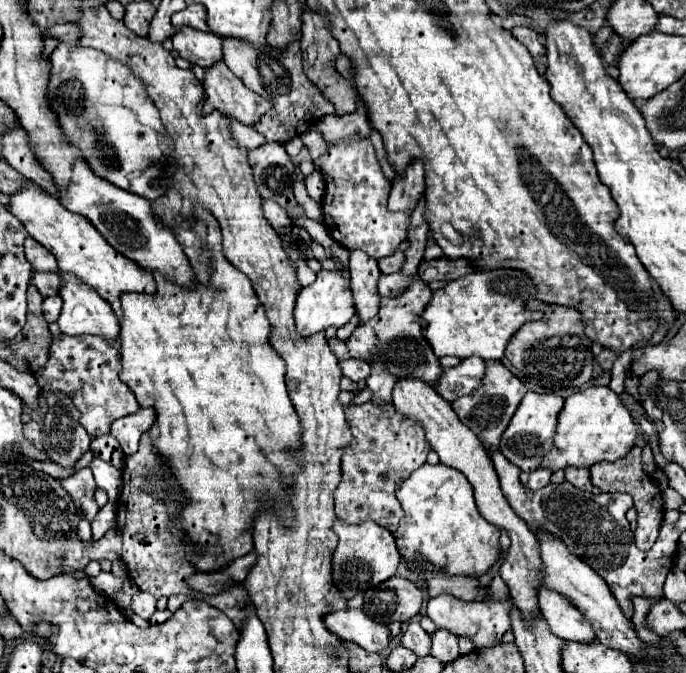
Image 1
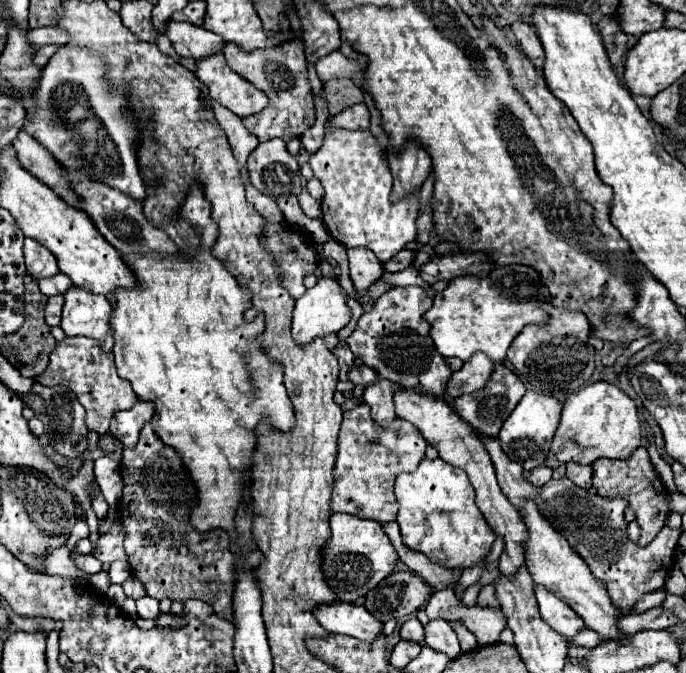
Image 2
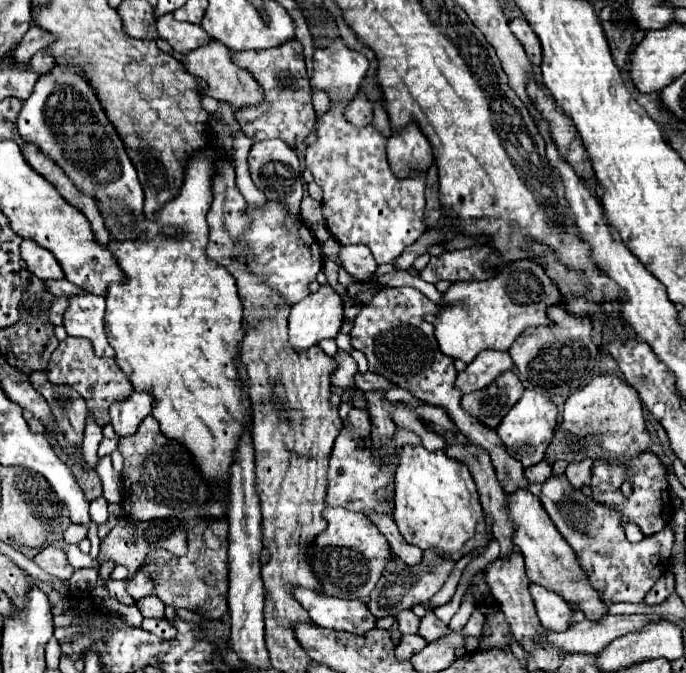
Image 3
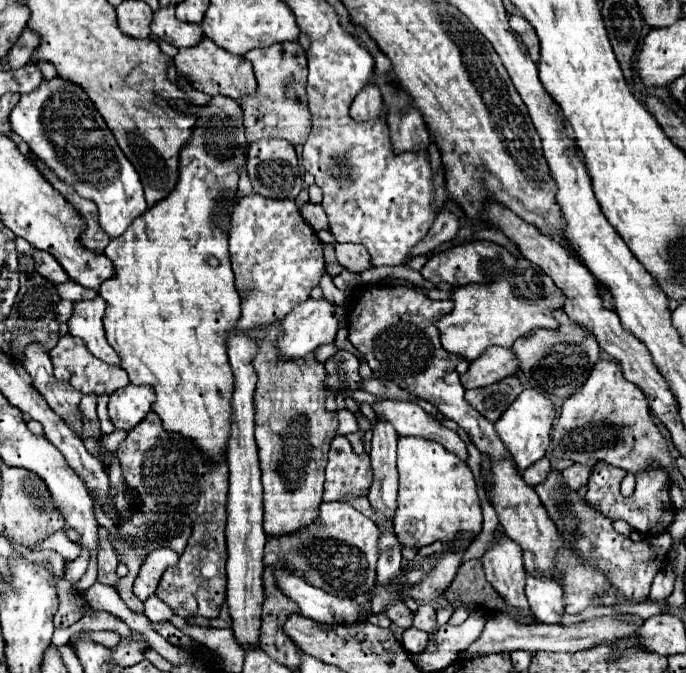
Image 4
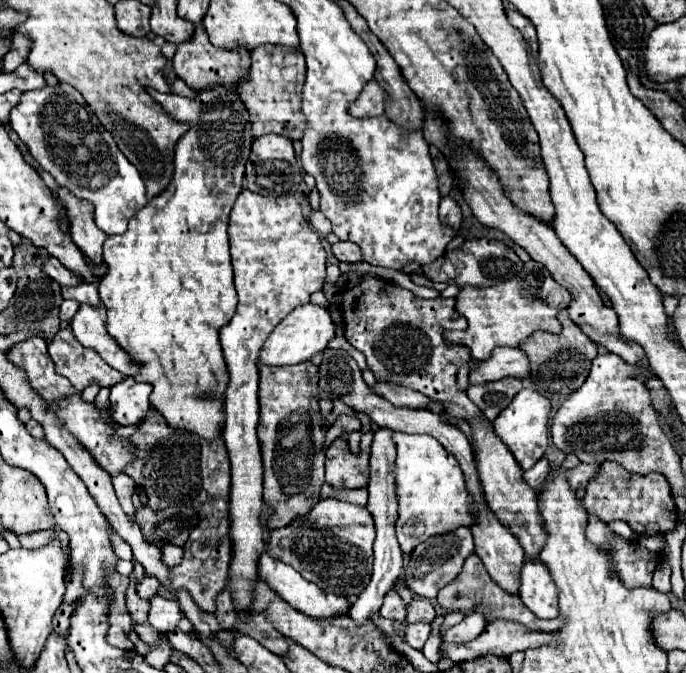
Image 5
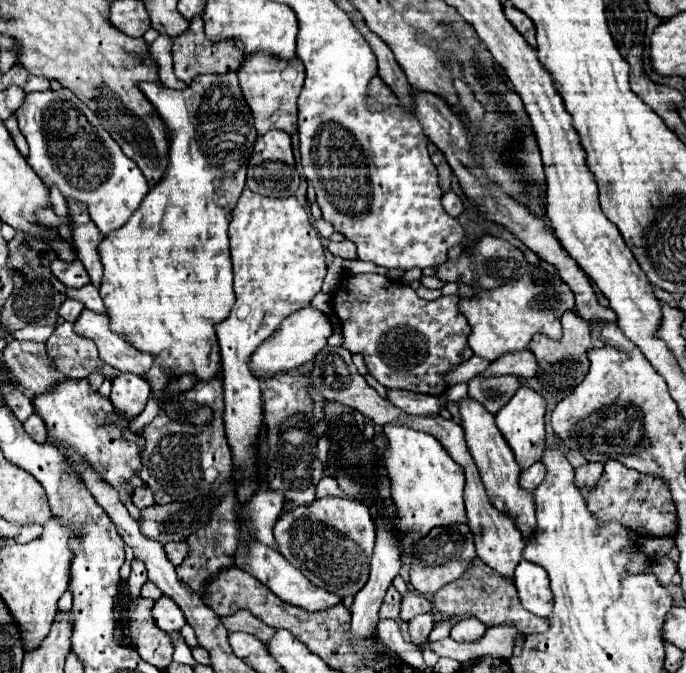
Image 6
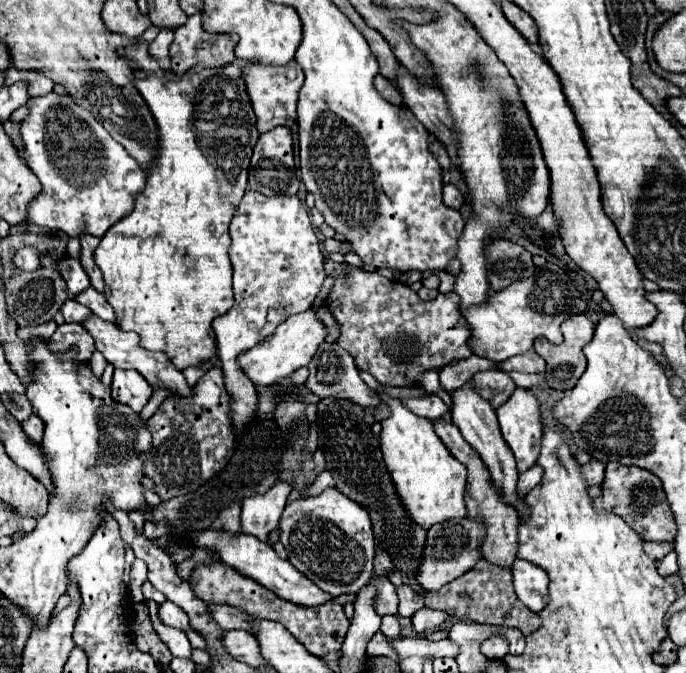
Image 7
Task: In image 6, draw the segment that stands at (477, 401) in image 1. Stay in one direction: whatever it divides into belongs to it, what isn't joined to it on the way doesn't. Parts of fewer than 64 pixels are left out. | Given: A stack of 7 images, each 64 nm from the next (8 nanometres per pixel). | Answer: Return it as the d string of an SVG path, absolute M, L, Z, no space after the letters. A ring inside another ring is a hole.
M474 376L468 382L468 396L482 402L488 412L496 414L520 388L514 376Z

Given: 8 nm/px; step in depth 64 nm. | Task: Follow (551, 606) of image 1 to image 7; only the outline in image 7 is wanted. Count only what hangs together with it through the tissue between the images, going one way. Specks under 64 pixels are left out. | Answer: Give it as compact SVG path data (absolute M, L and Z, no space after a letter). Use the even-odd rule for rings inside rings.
M516 558L512 566L512 576L518 598L532 612L540 612L548 604L548 574L536 564Z

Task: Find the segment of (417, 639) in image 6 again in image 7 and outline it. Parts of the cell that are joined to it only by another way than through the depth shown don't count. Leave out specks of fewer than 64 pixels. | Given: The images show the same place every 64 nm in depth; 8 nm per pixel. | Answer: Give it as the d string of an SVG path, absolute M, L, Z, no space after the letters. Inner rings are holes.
M422 608L420 612L416 612L412 616L412 626L414 626L416 634L426 634L426 632L440 630L446 620L448 620L448 612L432 610L432 608Z

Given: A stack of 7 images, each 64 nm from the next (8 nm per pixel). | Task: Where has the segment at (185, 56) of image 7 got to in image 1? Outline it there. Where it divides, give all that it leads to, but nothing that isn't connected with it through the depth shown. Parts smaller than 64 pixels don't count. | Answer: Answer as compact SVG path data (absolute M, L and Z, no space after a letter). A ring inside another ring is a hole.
M224 60L204 68L204 90L204 114L220 110L246 126L252 126L266 110L272 108L272 102L246 88L242 80L230 72Z

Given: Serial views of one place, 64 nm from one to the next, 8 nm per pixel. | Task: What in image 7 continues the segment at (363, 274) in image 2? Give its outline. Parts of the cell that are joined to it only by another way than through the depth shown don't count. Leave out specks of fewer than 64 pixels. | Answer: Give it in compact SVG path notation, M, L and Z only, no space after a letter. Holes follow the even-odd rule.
M326 238L326 240L322 242L322 248L324 248L324 252L328 252L328 254L332 254L332 252L342 252L342 254L346 254L346 252L352 250L350 244L338 242L338 240L334 240L334 238Z

